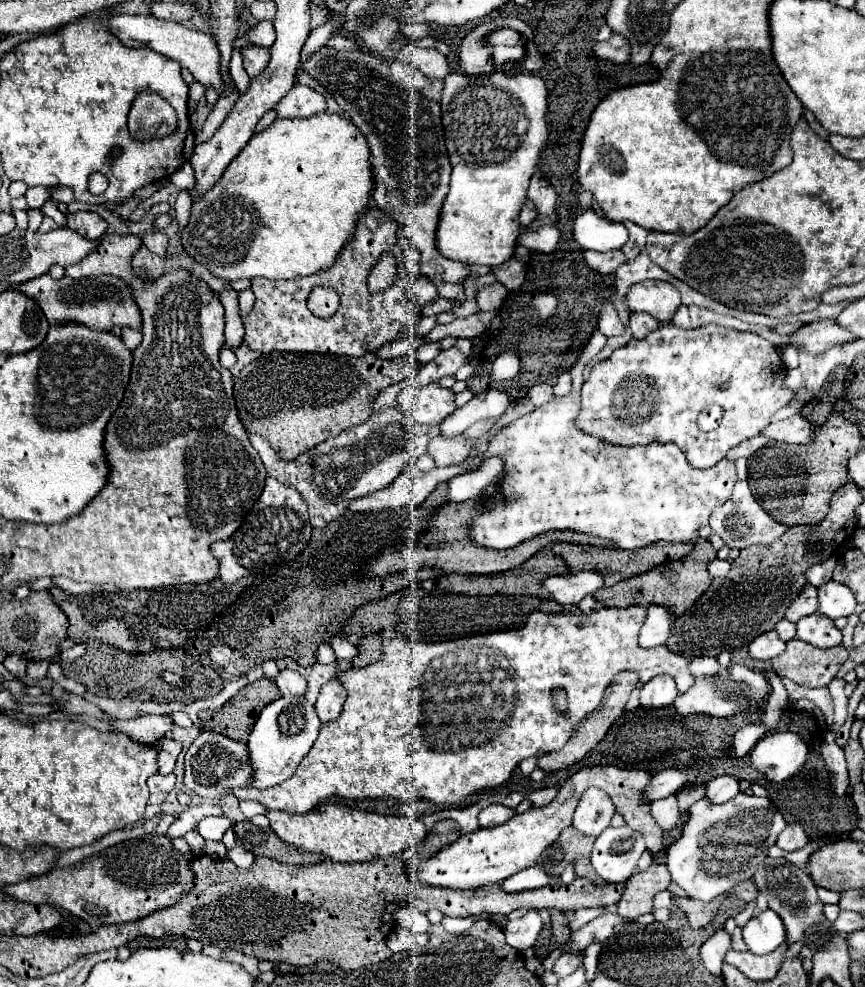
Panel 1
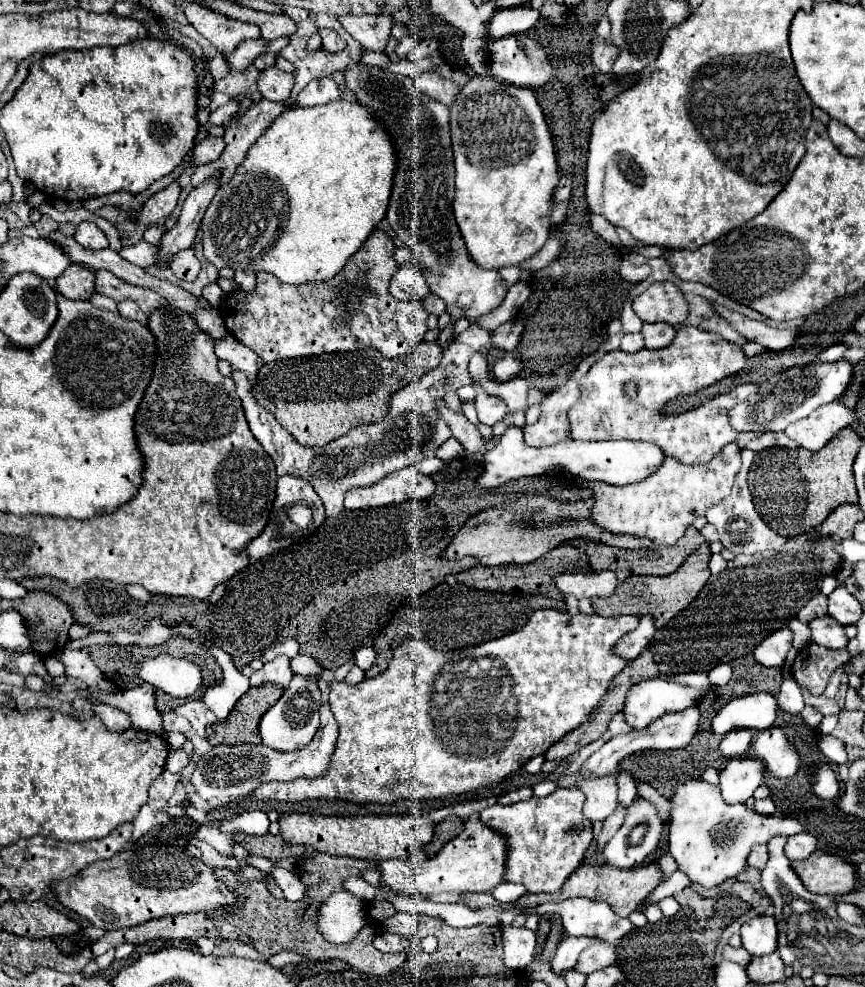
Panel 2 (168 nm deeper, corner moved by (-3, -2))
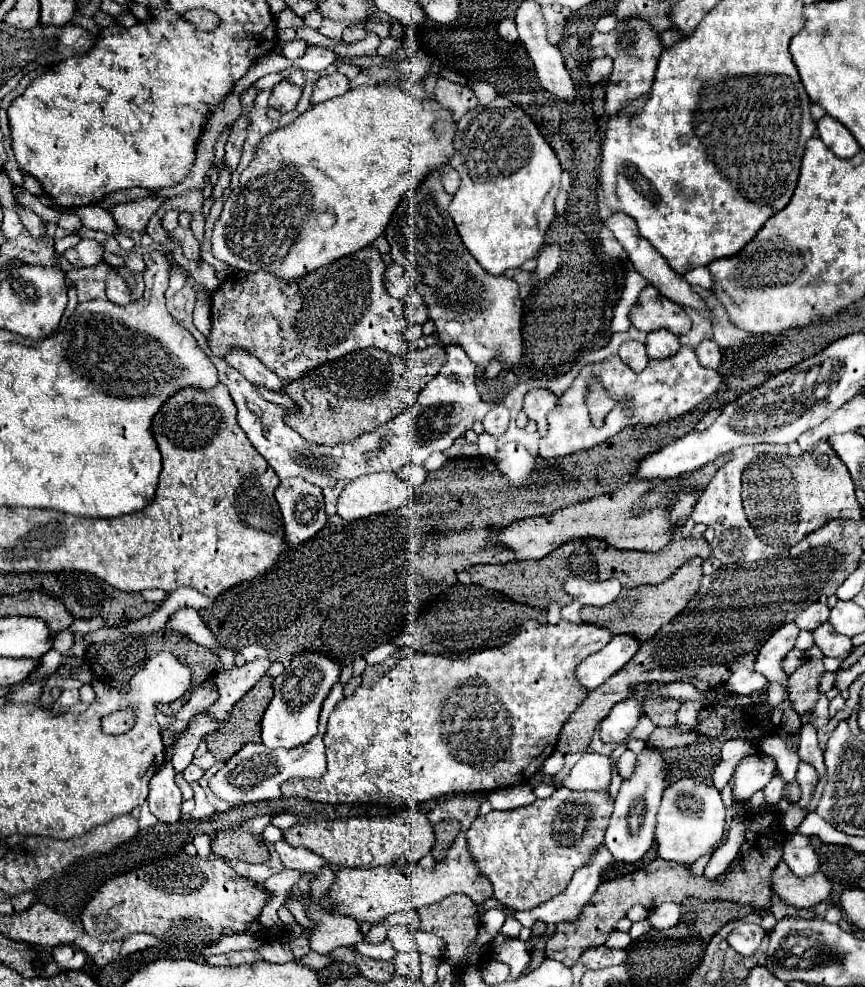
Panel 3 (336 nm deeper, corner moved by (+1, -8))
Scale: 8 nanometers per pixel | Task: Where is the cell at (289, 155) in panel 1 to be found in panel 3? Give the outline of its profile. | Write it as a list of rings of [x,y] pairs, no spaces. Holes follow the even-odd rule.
[[[423,81],[407,83],[407,87],[403,87],[403,85],[361,85],[361,87],[351,89],[349,93],[345,93],[341,97],[329,99],[325,103],[317,103],[309,111],[305,111],[297,121],[293,121],[291,125],[267,135],[259,143],[257,157],[241,173],[239,187],[225,201],[223,213],[213,227],[213,235],[211,235],[213,255],[219,261],[225,261],[233,269],[241,269],[241,271],[263,269],[263,271],[275,273],[277,277],[283,277],[285,281],[297,281],[299,277],[303,277],[303,275],[307,275],[307,273],[311,273],[311,271],[315,271],[315,269],[319,269],[327,263],[333,263],[339,257],[351,255],[351,253],[371,245],[379,235],[383,235],[383,231],[385,231],[393,211],[397,209],[401,197],[411,193],[411,189],[415,189],[423,181],[423,177],[427,177],[427,173],[433,173],[433,171],[443,173],[443,169],[445,169],[445,165],[449,165],[449,159],[451,159],[451,153],[453,153],[453,137],[455,137],[455,121],[451,119],[451,111],[447,107],[439,105],[435,101],[435,97],[425,91]]]

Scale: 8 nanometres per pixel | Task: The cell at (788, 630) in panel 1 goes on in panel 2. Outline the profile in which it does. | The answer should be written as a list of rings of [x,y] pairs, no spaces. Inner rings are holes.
[[[791,621],[789,623],[791,631],[793,631],[793,649],[795,651],[801,651],[807,643],[811,643],[811,633],[809,633],[809,627],[805,623],[799,623],[799,621]]]

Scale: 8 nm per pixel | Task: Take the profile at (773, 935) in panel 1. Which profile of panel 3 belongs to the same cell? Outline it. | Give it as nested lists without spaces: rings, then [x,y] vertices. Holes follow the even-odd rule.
[[[743,923],[739,927],[735,927],[729,937],[727,943],[729,947],[733,947],[739,955],[753,955],[757,951],[757,947],[761,945],[765,937],[765,929],[761,925],[755,923]]]

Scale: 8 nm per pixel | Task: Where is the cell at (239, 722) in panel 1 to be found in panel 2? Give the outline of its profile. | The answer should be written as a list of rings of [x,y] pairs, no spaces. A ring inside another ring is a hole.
[[[265,683],[265,685],[259,685],[259,687],[251,687],[239,701],[237,705],[233,707],[233,711],[229,713],[229,717],[225,721],[217,721],[213,725],[209,725],[209,731],[207,731],[207,741],[211,745],[239,745],[239,743],[261,743],[261,737],[259,737],[259,721],[263,717],[263,713],[273,707],[273,703],[283,695],[283,689],[279,685],[273,685],[273,683]]]

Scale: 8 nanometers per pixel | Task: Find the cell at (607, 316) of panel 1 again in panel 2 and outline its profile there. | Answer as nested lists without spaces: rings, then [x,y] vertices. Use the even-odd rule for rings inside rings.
[[[627,333],[623,335],[623,341],[621,341],[621,351],[627,351],[627,353],[635,353],[639,349],[643,349],[643,337],[641,333]]]

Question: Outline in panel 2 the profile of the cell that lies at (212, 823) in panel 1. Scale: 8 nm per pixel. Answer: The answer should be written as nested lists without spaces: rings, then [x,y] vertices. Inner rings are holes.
[[[243,811],[231,819],[221,819],[221,831],[233,835],[237,831],[245,831],[251,835],[263,835],[269,829],[269,819],[263,811]]]

